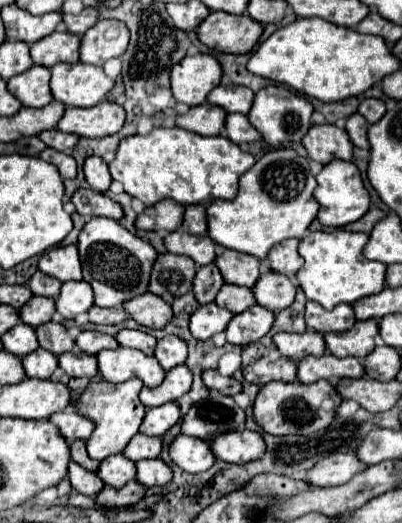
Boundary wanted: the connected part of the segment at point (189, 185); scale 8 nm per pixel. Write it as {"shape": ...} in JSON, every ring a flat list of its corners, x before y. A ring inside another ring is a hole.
{"shape":[[155,127,147,135,131,135,119,143,115,159,109,163,111,177,119,181,131,197,137,197,145,207,171,197,181,205,203,203,215,199,233,199,237,195,239,177,255,163,255,157,241,151,227,137,203,137,181,127]]}

